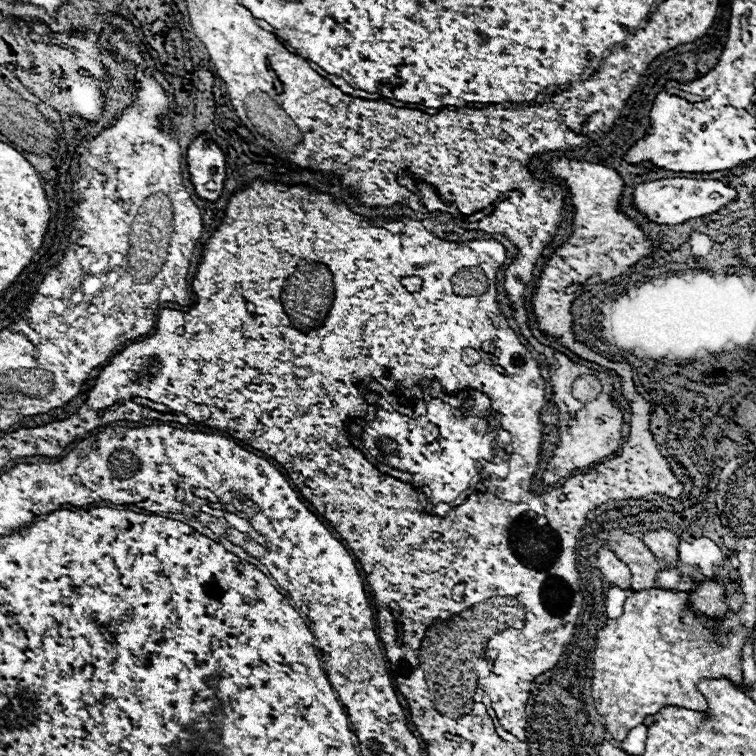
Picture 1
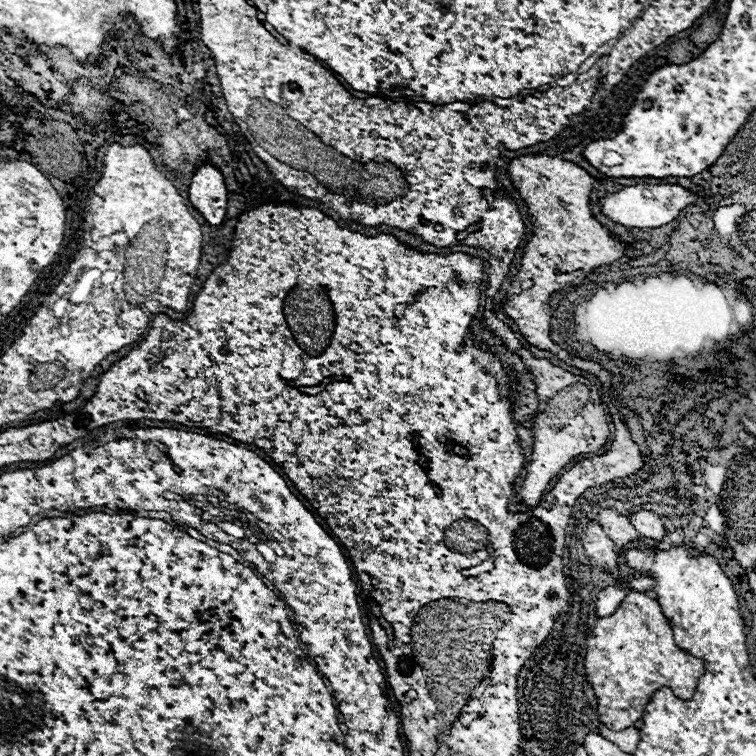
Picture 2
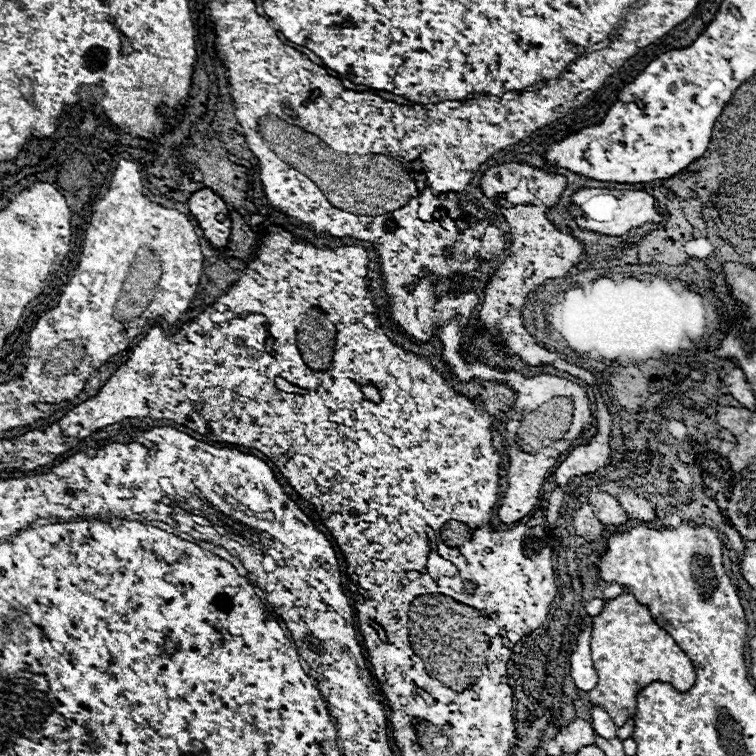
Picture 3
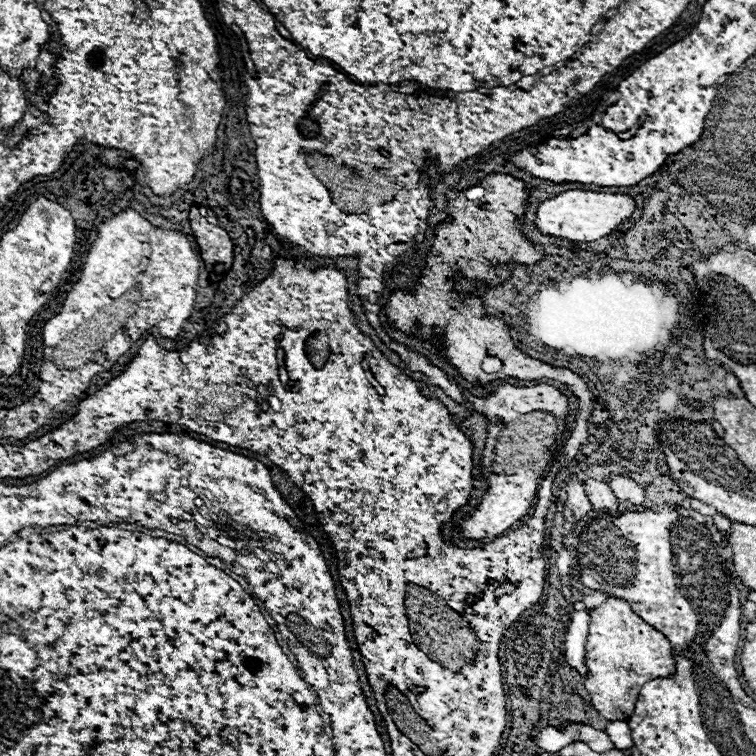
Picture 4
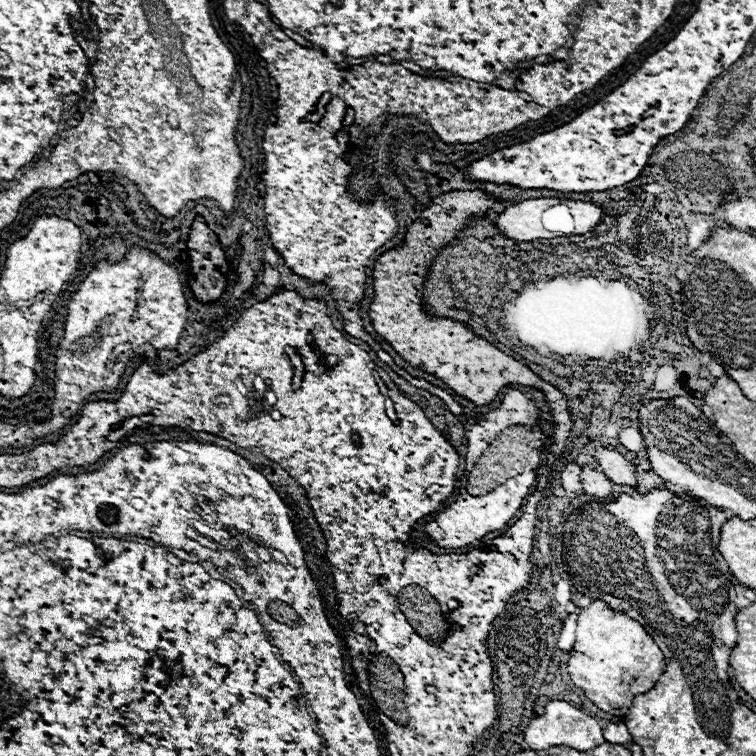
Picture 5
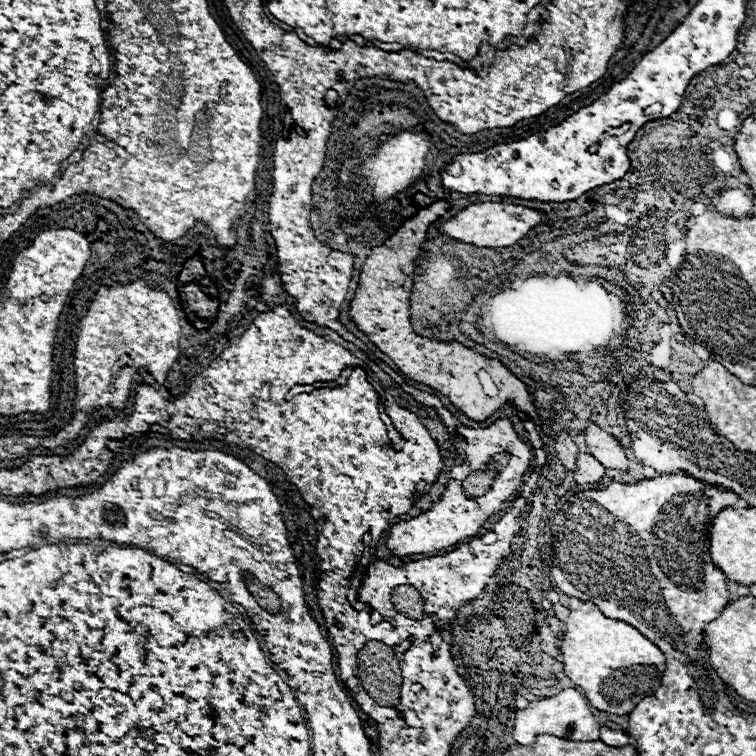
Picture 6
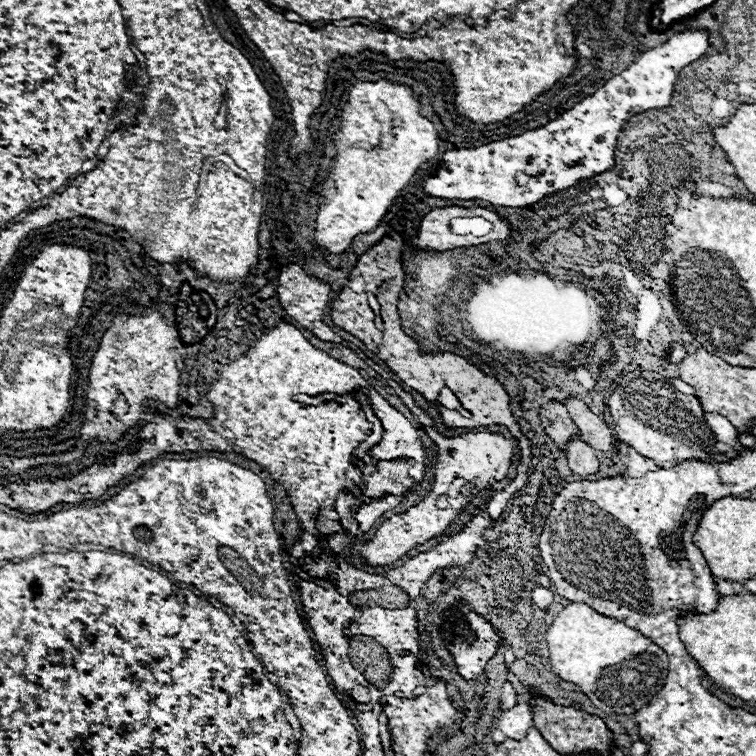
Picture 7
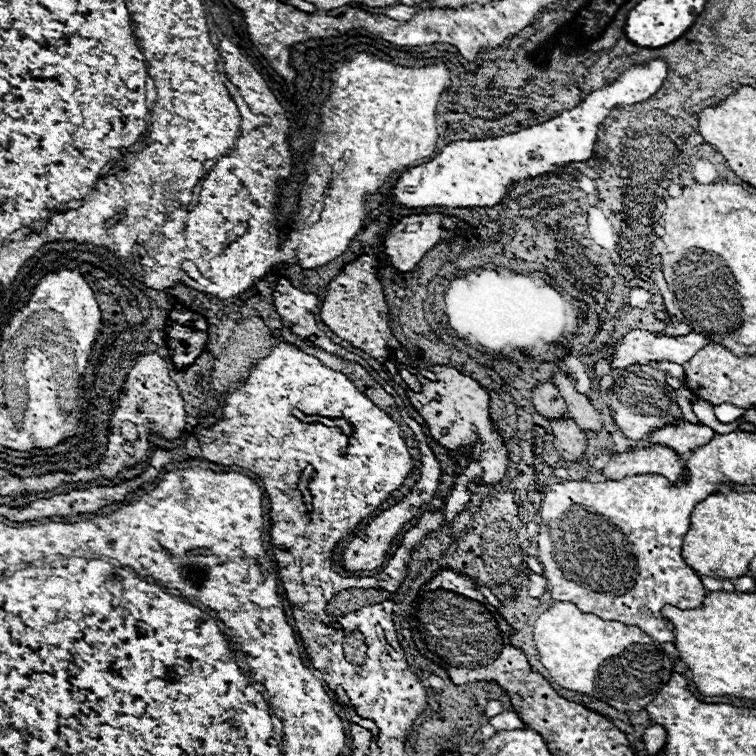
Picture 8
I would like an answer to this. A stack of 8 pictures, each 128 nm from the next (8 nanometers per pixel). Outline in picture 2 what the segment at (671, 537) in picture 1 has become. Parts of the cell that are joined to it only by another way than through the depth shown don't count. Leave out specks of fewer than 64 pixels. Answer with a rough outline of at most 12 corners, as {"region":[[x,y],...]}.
{"region":[[640,510],[630,522],[640,536],[660,544],[666,528],[654,512]]}

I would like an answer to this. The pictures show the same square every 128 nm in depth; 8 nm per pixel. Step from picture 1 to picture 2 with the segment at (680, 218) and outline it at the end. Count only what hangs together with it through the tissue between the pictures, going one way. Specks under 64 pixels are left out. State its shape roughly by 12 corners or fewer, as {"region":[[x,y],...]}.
{"region":[[638,184],[600,198],[628,228],[676,220],[700,196],[680,184]]}

